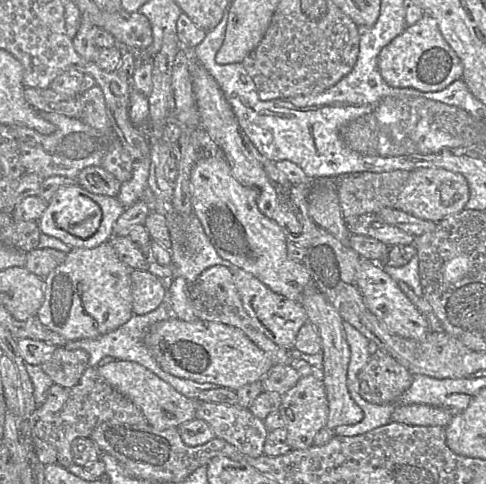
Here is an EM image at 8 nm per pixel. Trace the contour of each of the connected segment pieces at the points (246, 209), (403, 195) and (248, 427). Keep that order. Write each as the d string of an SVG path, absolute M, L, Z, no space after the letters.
M225 157L198 159L191 173L194 214L218 255L251 273L272 291L301 302L302 293L312 282L307 268L287 255L286 236L281 227L259 209L259 192L241 184L232 174Z
M418 168L410 174L398 196L396 208L414 217L439 222L465 209L470 189L465 177L442 168Z
M196 401L196 419L205 421L215 437L235 446L241 453L256 458L264 454L268 435L264 420L254 416L249 408L236 405Z

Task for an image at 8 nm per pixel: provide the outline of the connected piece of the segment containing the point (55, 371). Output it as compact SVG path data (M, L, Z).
M57 347L40 367L54 384L71 389L88 367L88 354L80 349Z

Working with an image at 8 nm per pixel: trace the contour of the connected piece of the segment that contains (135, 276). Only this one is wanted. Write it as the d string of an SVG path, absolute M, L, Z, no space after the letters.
M149 270L130 271L133 314L143 315L166 302L166 281Z

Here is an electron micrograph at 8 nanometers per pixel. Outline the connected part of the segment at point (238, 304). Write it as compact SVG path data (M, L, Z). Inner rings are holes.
M216 265L205 269L188 288L188 295L196 318L206 321L224 323L241 329L245 335L260 348L272 361L272 364L291 365L294 359L289 350L286 350L257 329L251 322L243 307L240 294L234 283L233 275L226 266Z

